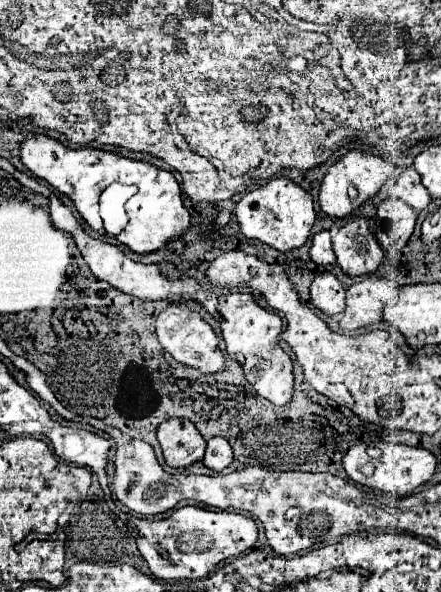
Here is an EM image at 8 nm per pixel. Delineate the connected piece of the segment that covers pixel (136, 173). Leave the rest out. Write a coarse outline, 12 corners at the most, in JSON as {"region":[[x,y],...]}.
{"region":[[28,138],[34,176],[100,234],[106,186],[124,198],[122,242],[156,252],[192,226],[174,174],[96,148]]}

